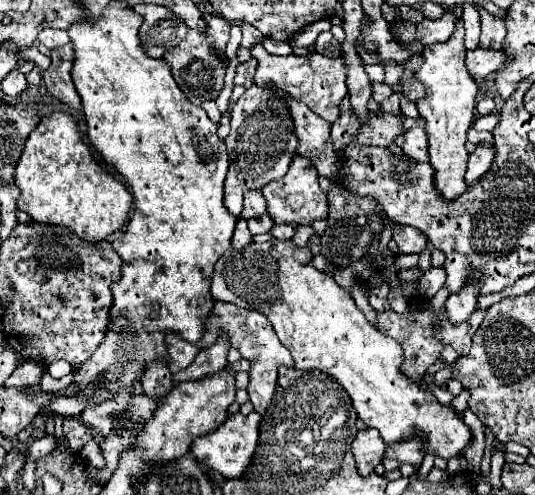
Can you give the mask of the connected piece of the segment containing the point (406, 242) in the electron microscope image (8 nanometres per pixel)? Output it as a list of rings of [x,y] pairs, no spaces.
[[[394,224],[394,240],[403,254],[419,254],[426,249],[426,236],[414,226]]]

